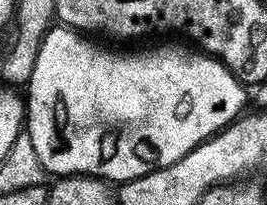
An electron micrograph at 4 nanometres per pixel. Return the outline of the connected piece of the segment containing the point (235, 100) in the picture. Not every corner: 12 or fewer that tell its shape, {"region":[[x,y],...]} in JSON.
{"region":[[58,23],[24,89],[47,174],[121,183],[247,108],[214,57]]}

